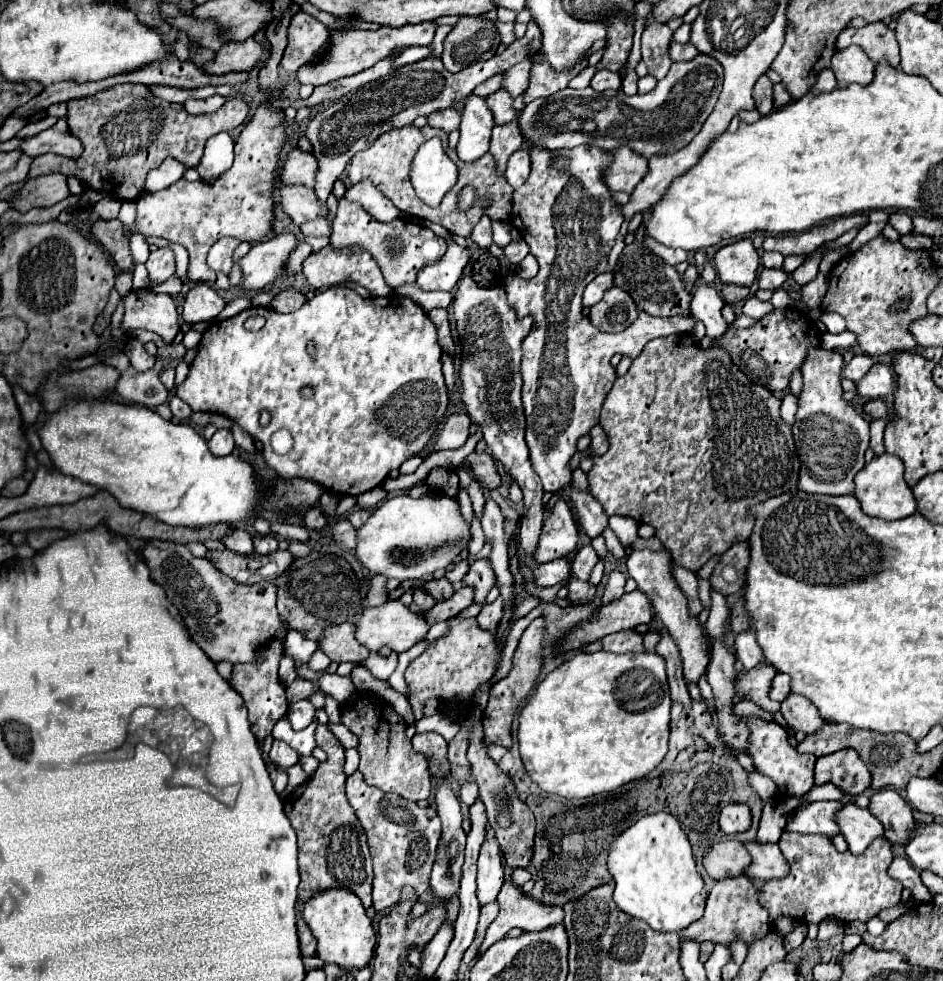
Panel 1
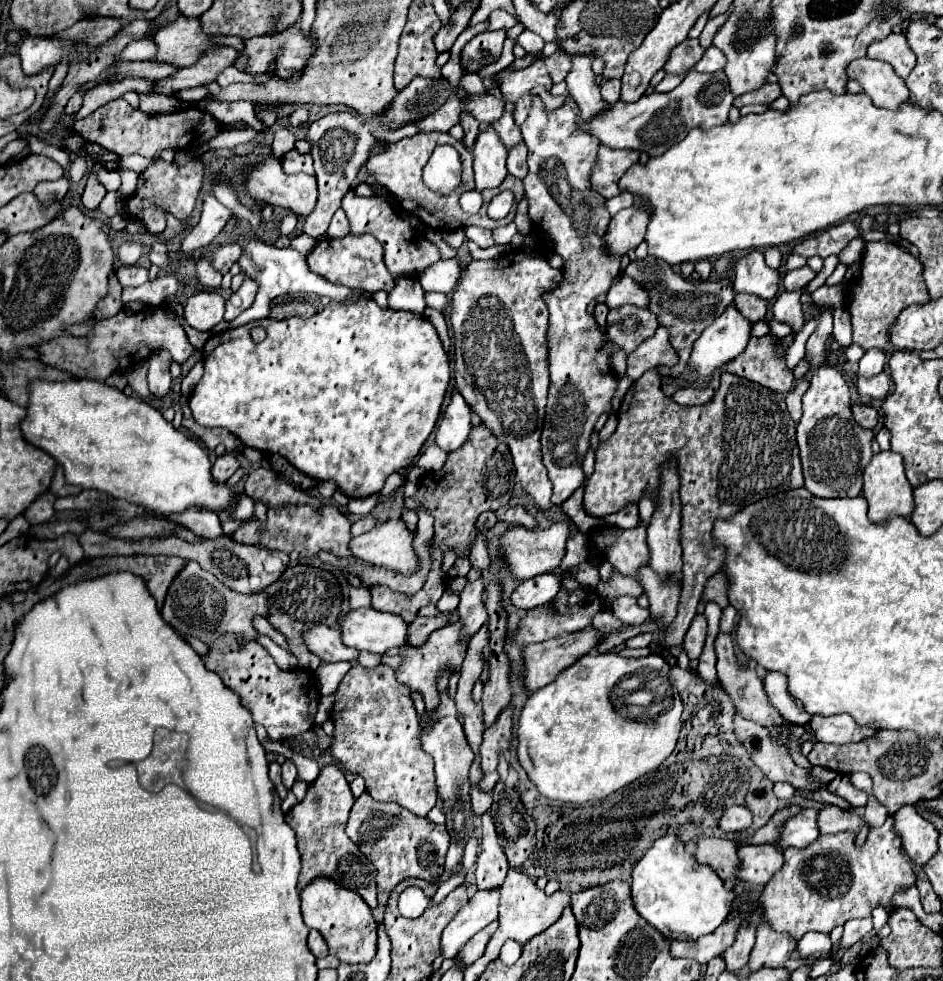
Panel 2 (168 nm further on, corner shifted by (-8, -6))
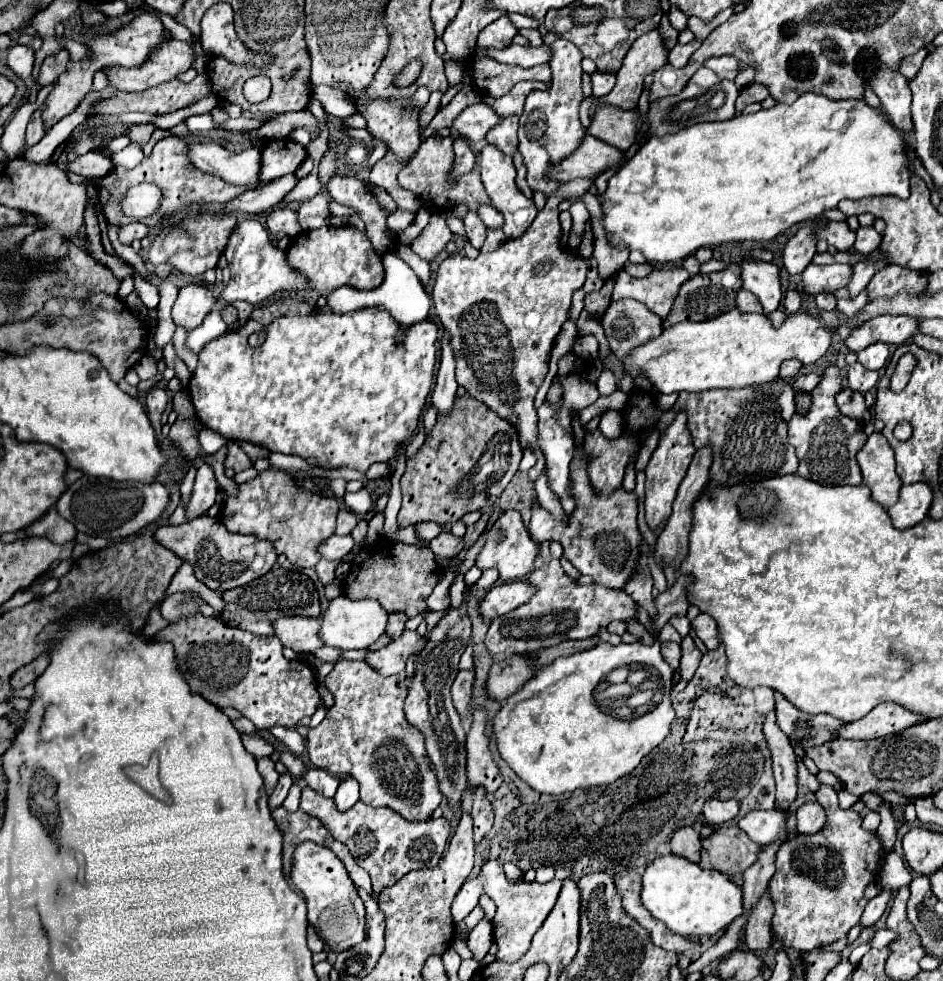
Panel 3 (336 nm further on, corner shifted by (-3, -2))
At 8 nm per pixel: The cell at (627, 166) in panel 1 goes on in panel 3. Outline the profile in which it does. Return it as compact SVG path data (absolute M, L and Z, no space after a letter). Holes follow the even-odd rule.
M586 134L582 144L568 158L558 164L552 164L544 176L556 182L596 176L600 172L606 172L610 166L618 168L622 158L622 152L618 152L614 146Z

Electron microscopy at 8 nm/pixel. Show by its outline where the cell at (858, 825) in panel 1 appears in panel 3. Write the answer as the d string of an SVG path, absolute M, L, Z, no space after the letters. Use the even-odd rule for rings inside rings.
M806 802L796 812L798 834L814 834L824 826L824 808L818 802Z

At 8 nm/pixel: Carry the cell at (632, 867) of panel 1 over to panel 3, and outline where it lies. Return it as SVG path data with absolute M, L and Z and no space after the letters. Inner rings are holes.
M666 854L648 864L642 884L644 908L680 936L714 936L726 930L744 912L742 890L728 876L714 870L702 870L682 856Z

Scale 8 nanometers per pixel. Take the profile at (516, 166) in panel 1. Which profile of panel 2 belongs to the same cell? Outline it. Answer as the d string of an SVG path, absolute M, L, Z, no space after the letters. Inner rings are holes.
M519 144L509 150L507 170L511 176L515 176L519 180L523 180L527 176L527 146L525 144Z

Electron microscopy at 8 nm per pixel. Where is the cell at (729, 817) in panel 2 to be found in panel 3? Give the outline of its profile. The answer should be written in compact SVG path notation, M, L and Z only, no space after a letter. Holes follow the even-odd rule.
M706 800L702 816L708 826L720 826L730 822L738 814L738 800Z

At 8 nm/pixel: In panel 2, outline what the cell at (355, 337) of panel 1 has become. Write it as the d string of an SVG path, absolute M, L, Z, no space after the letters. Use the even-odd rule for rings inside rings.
M367 298L329 302L319 314L315 314L311 318L299 318L299 316L285 318L285 320L263 318L263 320L255 320L255 322L249 322L239 328L229 328L225 332L217 332L207 340L207 344L203 348L203 364L205 364L205 374L199 380L199 384L195 386L193 394L189 396L189 406L191 406L193 418L201 426L227 428L233 434L237 434L239 440L249 448L263 450L263 452L277 452L283 458L287 458L289 464L293 464L297 470L307 474L309 478L323 480L323 482L327 482L327 480L335 482L337 488L349 498L367 498L367 496L380 493L387 476L411 466L417 460L423 444L435 430L435 424L441 414L441 404L445 400L449 378L451 378L449 358L441 346L441 340L439 340L433 324L425 316L419 316L413 312L403 312L403 310L393 310L393 308L379 308L373 300L367 300ZM253 326L263 326L267 330L267 338L259 344L255 344L249 336L249 330ZM301 446L307 446L307 456L295 456L301 450Z

